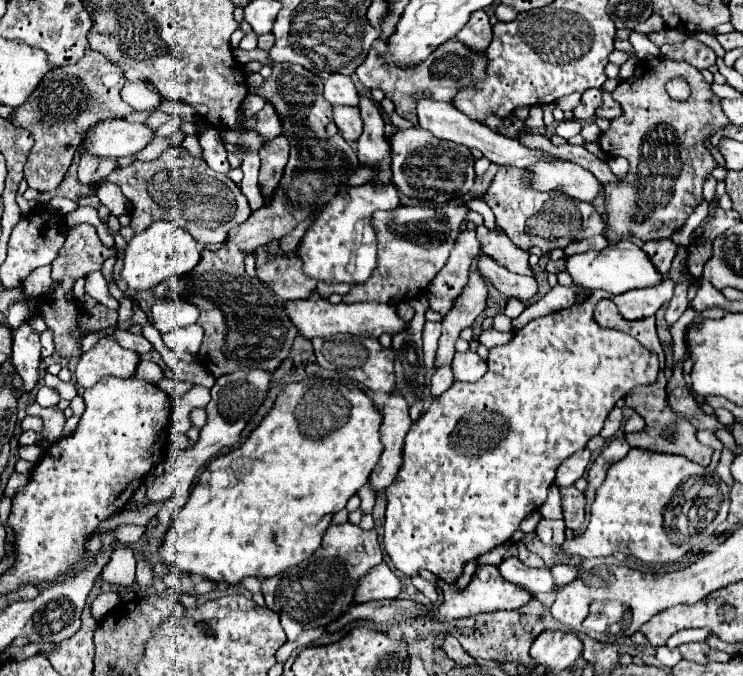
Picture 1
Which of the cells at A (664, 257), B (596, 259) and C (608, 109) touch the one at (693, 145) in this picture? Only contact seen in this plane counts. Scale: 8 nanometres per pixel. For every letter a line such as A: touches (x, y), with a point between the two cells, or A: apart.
A: touches (657, 238)
B: touches (620, 239)
C: touches (619, 104)

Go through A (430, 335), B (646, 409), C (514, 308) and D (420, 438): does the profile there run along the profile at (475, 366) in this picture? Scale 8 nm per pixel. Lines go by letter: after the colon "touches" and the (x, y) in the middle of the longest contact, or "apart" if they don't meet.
A: apart
B: apart
C: apart
D: touches (476, 380)

